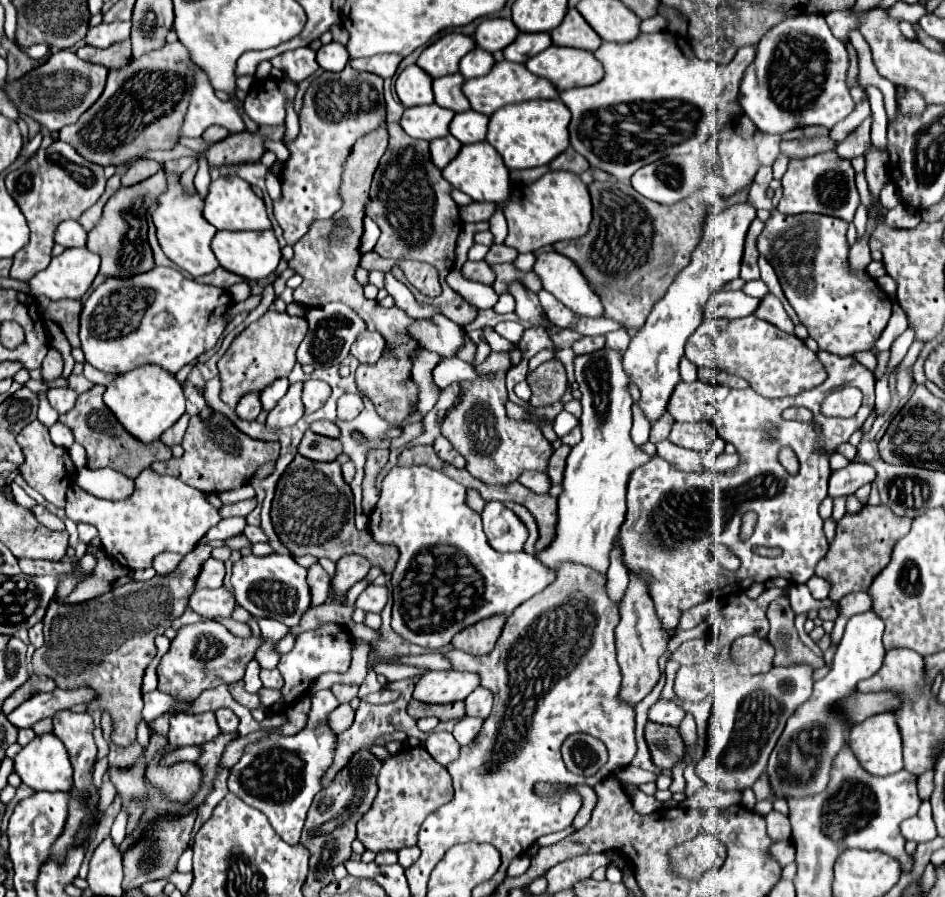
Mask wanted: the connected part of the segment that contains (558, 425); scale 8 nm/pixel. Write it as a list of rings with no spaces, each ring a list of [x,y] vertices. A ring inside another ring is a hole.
[[[562,410],[562,412],[556,416],[556,420],[554,420],[554,432],[562,438],[562,436],[566,436],[576,424],[578,424],[578,420],[576,420],[570,412]]]

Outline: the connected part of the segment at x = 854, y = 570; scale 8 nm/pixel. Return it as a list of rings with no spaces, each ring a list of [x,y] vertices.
[[[864,506],[858,514],[844,514],[836,526],[836,538],[830,544],[828,554],[818,562],[816,574],[832,582],[830,600],[838,602],[850,592],[866,592],[872,578],[884,570],[890,562],[894,544],[908,534],[912,520],[896,516],[888,506]]]

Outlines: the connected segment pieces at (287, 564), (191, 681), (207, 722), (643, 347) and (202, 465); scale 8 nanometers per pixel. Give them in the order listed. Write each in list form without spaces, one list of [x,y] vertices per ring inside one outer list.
[[[270,554],[270,556],[242,556],[232,568],[232,588],[236,602],[246,608],[254,618],[274,618],[284,622],[288,628],[300,624],[302,614],[310,606],[310,588],[306,582],[306,568],[298,566],[292,556]]]
[[[214,620],[182,626],[170,644],[170,650],[162,656],[158,664],[158,690],[178,700],[192,702],[208,688],[238,682],[242,680],[246,664],[254,658],[258,646],[258,638],[236,638]]]
[[[214,712],[206,714],[176,714],[170,718],[168,742],[176,748],[180,746],[200,746],[218,736],[220,728],[216,724]]]
[[[740,202],[722,208],[720,212],[716,208],[708,208],[708,214],[704,218],[704,236],[696,246],[690,264],[676,276],[666,296],[654,304],[646,324],[630,340],[630,346],[624,352],[624,368],[632,378],[632,382],[642,392],[638,404],[650,422],[654,422],[666,412],[668,398],[674,386],[680,382],[678,362],[684,354],[686,340],[702,324],[702,308],[706,300],[714,292],[722,290],[726,282],[740,276],[744,238],[754,218],[756,218],[756,208],[750,202]]]
[[[216,410],[212,412],[208,420],[200,420],[200,416],[192,416],[188,430],[184,434],[184,440],[212,440],[212,450],[196,442],[182,442],[184,454],[180,458],[170,458],[166,462],[154,462],[152,468],[158,474],[176,476],[182,482],[190,484],[192,488],[198,488],[204,492],[216,492],[216,494],[224,490],[240,488],[252,478],[254,470],[260,464],[268,460],[276,460],[280,454],[278,442],[262,442],[262,440],[242,434],[228,418],[222,418],[222,414],[218,414]]]

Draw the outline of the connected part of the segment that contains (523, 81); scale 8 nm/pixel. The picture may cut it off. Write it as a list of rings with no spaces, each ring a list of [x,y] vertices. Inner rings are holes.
[[[496,62],[494,68],[480,78],[472,78],[466,80],[462,86],[462,92],[466,94],[472,110],[482,112],[486,116],[490,116],[492,112],[496,112],[498,108],[506,106],[506,104],[518,104],[518,102],[526,102],[526,100],[536,100],[536,98],[558,98],[558,90],[554,86],[550,86],[550,82],[546,78],[534,76],[532,72],[526,70],[524,64],[516,64],[516,62]]]

